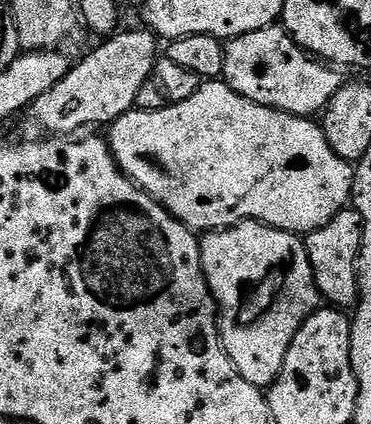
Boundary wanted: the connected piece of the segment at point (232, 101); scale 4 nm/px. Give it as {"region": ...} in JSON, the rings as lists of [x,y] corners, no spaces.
{"region":[[[222,80],[204,81],[197,88],[197,92],[189,96],[189,100],[163,104],[160,110],[134,108],[126,111],[110,124],[109,131],[111,131],[111,138],[109,137],[111,155],[115,157],[115,163],[122,168],[123,175],[135,185],[140,186],[150,198],[160,202],[181,224],[185,224],[196,232],[224,230],[226,226],[235,226],[238,222],[264,222],[265,225],[278,230],[306,236],[317,228],[325,228],[325,224],[329,224],[329,220],[333,220],[337,212],[348,209],[351,202],[355,166],[346,162],[341,156],[337,156],[333,148],[329,148],[329,140],[325,140],[325,132],[318,121],[311,118],[299,118],[295,114],[286,114],[261,104],[253,104],[253,100],[241,96]]]}

